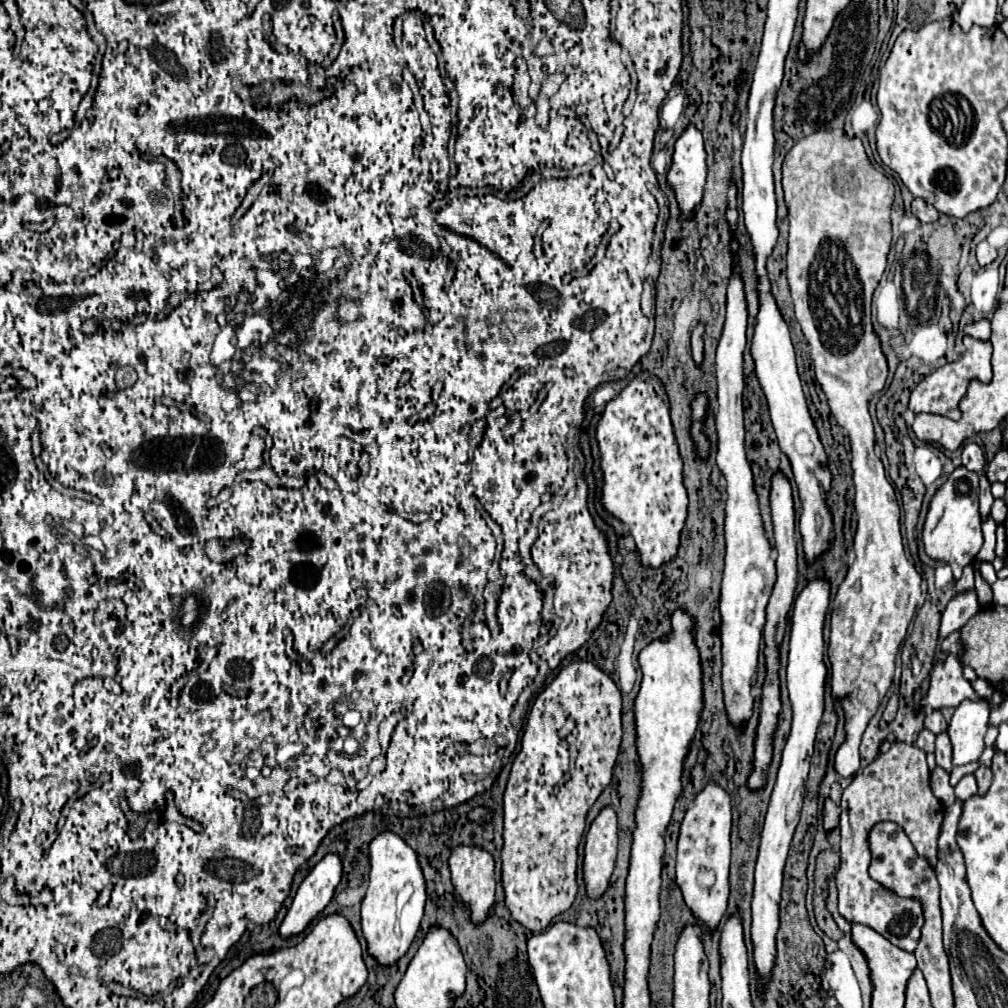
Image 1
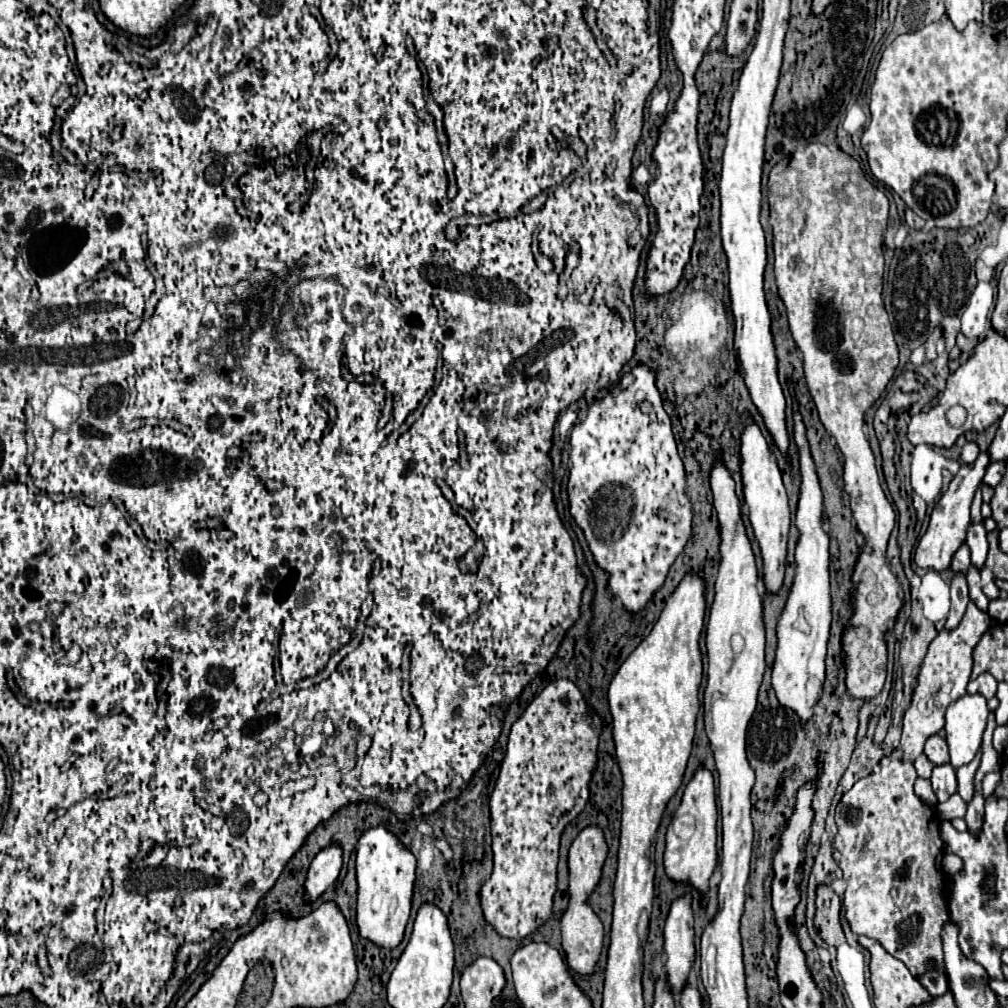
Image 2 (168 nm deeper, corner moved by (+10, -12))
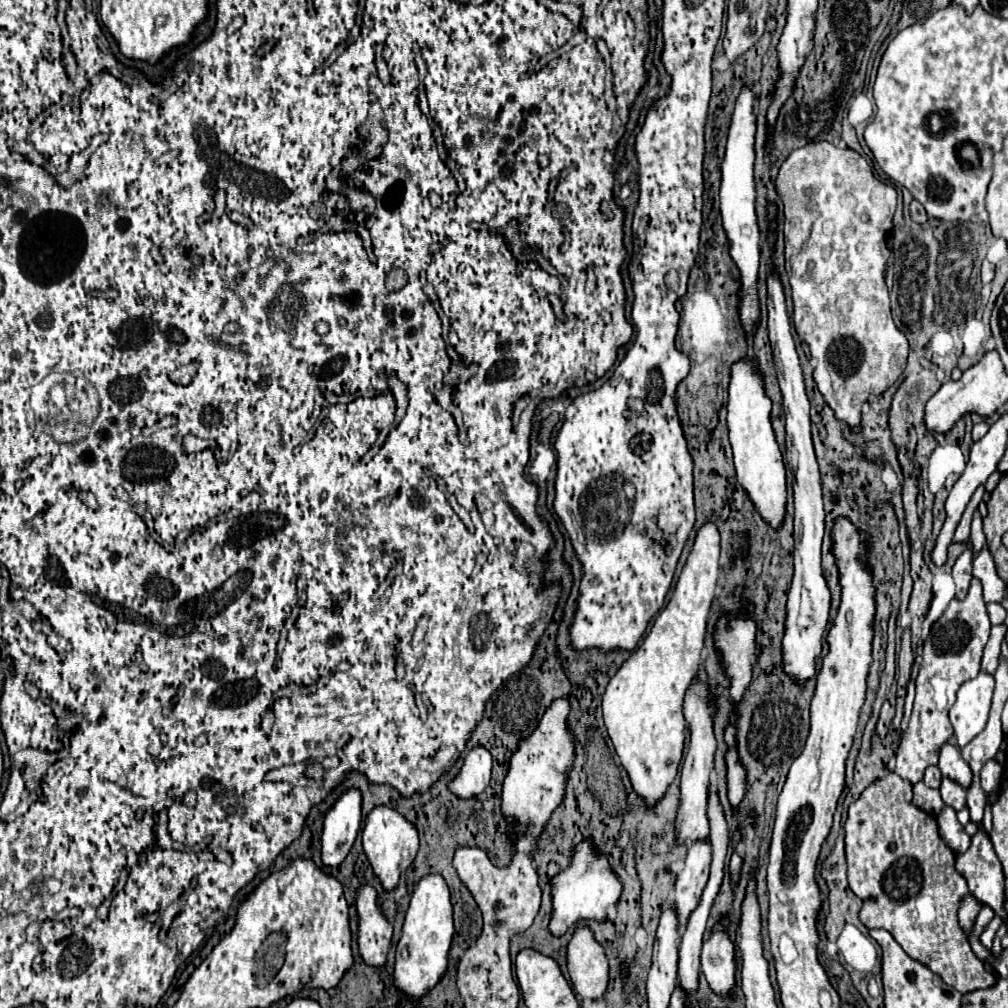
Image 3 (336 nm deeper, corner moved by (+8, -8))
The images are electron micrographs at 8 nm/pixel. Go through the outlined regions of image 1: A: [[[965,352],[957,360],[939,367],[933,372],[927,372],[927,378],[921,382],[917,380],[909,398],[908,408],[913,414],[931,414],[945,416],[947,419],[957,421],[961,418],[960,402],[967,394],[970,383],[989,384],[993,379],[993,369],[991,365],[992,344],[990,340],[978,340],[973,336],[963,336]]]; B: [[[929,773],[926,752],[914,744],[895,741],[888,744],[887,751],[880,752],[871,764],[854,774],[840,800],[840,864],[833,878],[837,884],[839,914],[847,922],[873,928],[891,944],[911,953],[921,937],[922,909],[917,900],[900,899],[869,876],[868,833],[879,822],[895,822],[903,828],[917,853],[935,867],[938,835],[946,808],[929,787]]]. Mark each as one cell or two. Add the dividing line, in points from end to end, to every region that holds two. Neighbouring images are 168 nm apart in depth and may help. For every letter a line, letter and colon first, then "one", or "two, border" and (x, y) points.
A: one
B: one

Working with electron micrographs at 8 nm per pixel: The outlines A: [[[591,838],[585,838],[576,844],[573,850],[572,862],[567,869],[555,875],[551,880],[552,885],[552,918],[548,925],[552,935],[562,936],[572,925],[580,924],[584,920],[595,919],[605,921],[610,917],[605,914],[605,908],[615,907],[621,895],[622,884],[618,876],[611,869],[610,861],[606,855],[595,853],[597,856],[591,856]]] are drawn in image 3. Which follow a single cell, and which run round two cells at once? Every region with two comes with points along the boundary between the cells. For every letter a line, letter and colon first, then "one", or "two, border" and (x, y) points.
A: one

